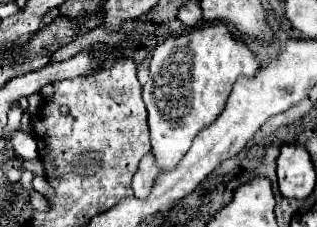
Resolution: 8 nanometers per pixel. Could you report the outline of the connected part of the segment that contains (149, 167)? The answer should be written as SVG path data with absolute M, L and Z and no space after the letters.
M149 151L149 153L145 155L145 159L139 161L139 169L137 169L135 177L133 177L133 191L135 191L135 195L137 195L137 197L149 195L151 185L153 185L153 181L155 181L157 175L159 175L159 167L157 167L157 163L155 163L153 153Z

